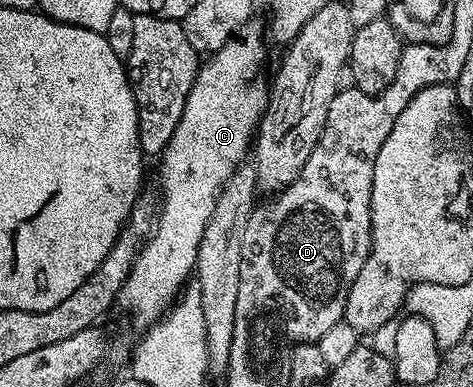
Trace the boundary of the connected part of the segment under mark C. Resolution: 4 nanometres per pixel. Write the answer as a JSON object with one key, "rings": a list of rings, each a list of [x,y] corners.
{"rings":[[[254,23],[247,24],[231,37],[220,51],[209,54],[198,66],[194,86],[192,91],[188,91],[188,99],[184,103],[184,115],[180,115],[180,123],[176,123],[172,139],[160,154],[163,194],[158,220],[153,233],[145,238],[126,283],[133,287],[138,277],[143,277],[146,281],[171,284],[174,294],[163,295],[163,306],[173,305],[175,295],[183,292],[187,282],[182,273],[195,272],[200,239],[204,239],[204,227],[208,227],[208,218],[212,215],[212,207],[216,207],[222,184],[251,152],[258,125],[270,101],[267,82],[258,78],[265,61],[266,45]]]}

